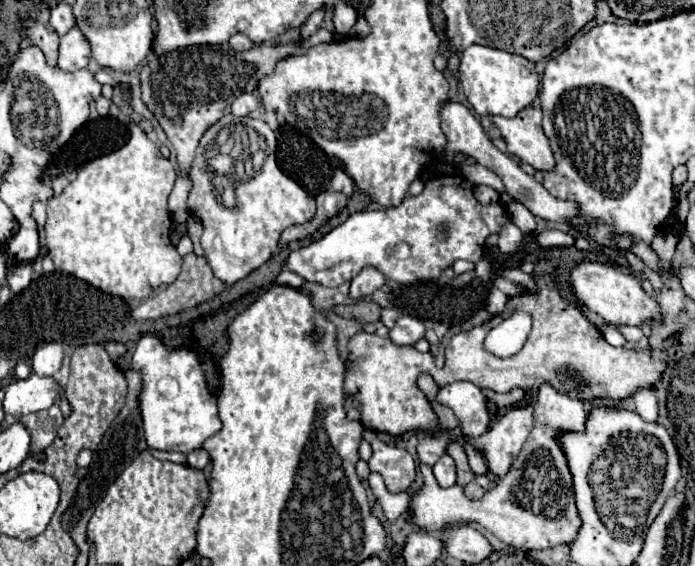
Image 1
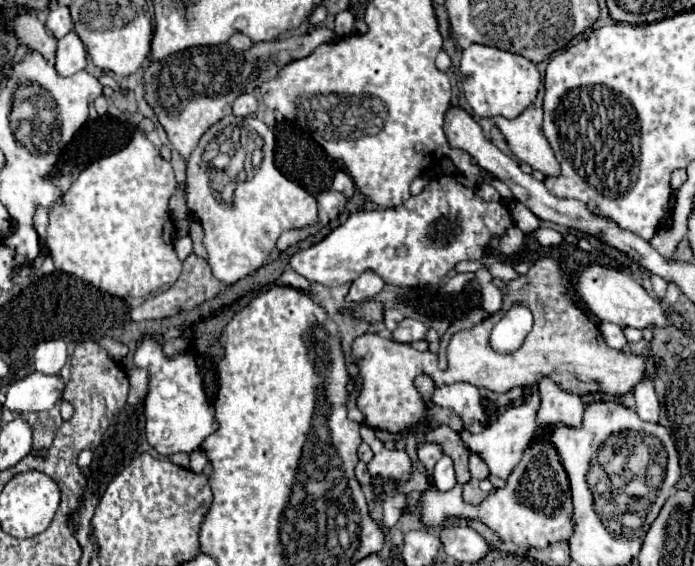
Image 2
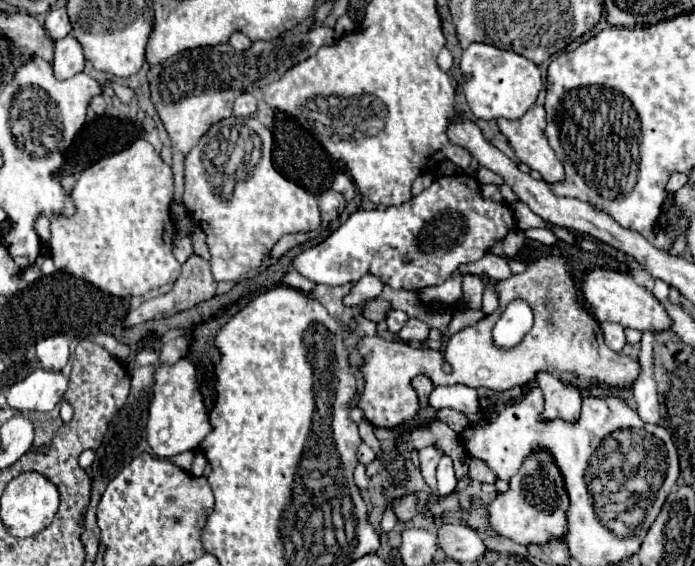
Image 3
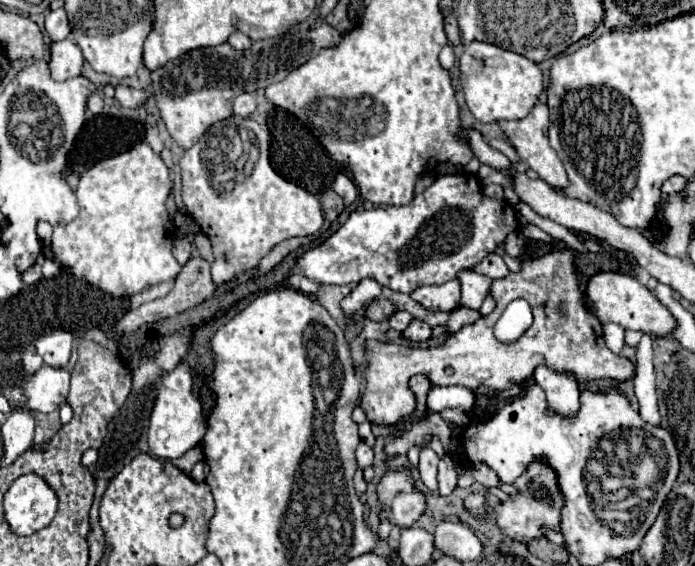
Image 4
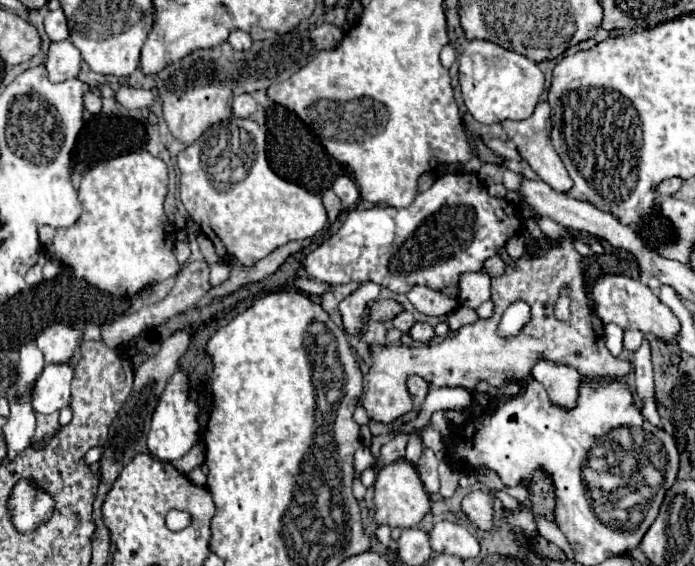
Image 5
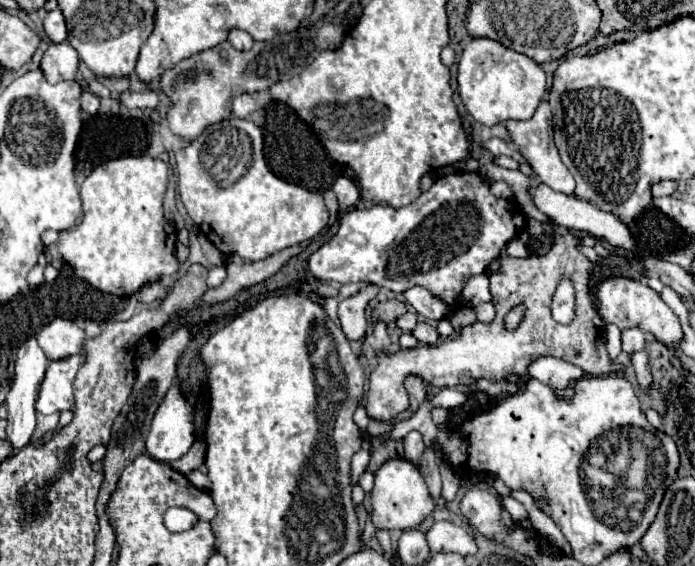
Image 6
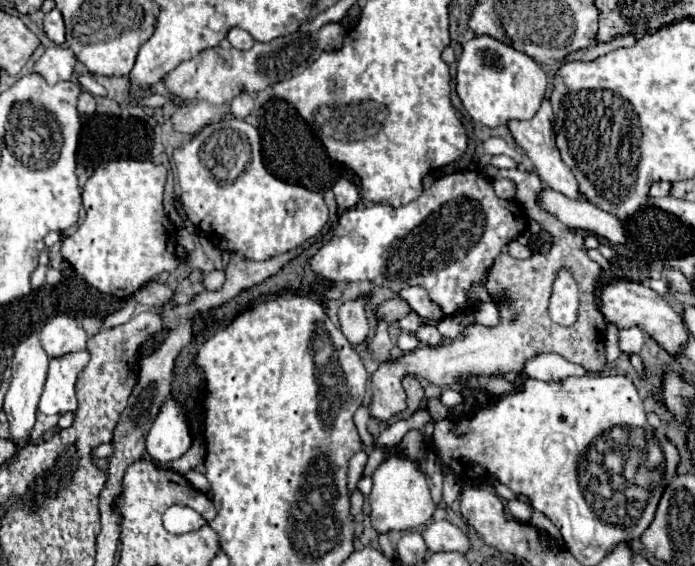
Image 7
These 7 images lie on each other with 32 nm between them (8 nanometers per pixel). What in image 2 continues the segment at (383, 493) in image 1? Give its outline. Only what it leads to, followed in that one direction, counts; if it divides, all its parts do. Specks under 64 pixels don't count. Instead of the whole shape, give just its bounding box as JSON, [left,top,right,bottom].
[382,494,406,528]

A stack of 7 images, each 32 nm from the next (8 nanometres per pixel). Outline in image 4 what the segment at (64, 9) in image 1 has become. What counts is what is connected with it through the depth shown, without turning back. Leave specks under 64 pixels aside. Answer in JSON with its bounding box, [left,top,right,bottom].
[46,8,70,42]

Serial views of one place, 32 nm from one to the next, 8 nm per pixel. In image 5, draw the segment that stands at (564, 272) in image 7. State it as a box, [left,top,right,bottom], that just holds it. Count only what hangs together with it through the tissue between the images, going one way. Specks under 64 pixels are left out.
[554,286,570,322]

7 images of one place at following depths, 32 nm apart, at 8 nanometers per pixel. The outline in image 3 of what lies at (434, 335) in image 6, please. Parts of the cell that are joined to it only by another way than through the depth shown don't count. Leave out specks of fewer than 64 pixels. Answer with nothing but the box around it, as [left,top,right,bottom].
[398,318,430,342]

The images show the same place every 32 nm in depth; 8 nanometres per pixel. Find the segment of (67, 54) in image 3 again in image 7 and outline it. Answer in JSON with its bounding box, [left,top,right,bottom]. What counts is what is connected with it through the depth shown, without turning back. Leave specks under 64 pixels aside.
[34,48,76,84]

